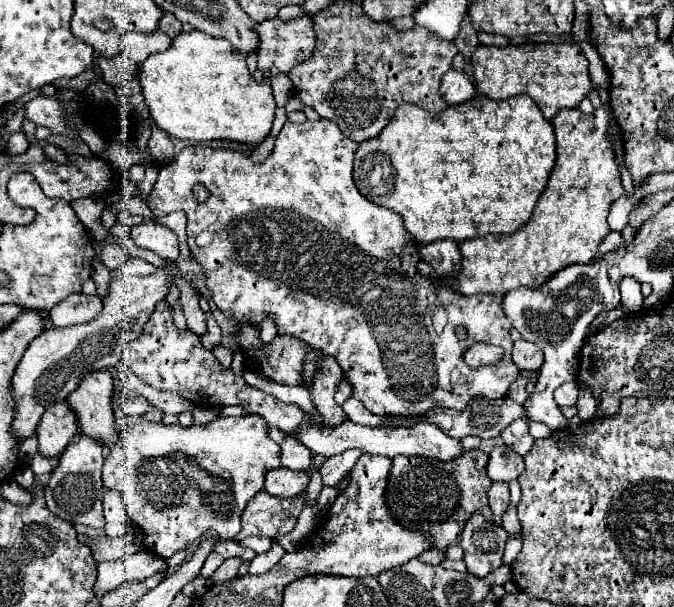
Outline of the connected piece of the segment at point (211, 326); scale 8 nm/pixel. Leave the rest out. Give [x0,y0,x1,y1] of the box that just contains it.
[201,312,221,350]

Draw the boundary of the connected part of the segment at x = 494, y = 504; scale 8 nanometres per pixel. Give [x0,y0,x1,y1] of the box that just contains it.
[488,483,510,517]

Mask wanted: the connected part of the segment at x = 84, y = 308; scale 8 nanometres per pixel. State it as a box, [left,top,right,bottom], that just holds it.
[50,293,102,327]

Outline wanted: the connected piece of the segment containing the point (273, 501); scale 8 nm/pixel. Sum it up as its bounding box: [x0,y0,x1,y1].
[236,491,306,541]

